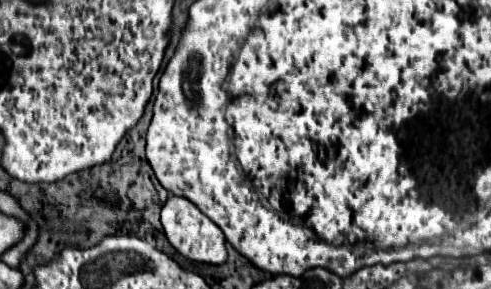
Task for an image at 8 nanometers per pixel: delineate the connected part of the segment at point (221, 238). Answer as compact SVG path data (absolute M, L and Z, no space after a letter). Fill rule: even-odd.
M169 195L163 209L161 209L161 223L165 229L165 235L169 243L187 259L191 261L201 261L201 263L211 263L211 265L223 265L227 261L227 239L223 231L209 219L205 217L195 203L191 203L185 197Z

